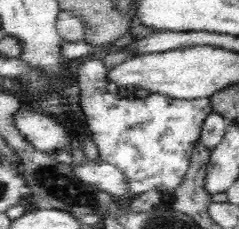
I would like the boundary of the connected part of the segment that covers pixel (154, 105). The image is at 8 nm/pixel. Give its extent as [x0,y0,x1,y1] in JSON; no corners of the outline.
[66,59,213,198]

